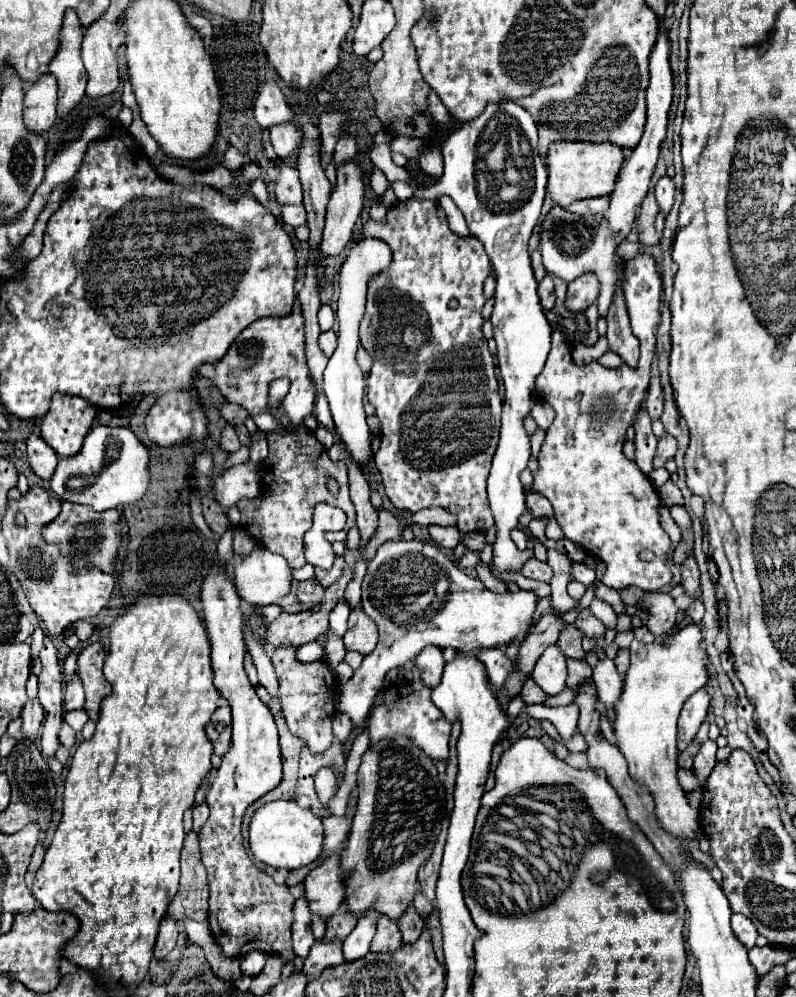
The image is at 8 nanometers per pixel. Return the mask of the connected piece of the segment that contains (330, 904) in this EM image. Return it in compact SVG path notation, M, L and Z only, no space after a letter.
M339 852L327 858L321 866L311 870L305 876L305 898L309 902L309 910L317 914L321 920L333 916L333 912L343 902L343 888L339 878Z

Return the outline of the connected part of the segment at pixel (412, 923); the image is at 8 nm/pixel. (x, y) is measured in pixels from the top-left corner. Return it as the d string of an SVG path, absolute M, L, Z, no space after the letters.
M409 906L405 910L405 914L399 918L397 924L399 924L401 938L403 938L405 944L413 944L419 938L419 934L423 932L423 928L425 928L425 922L421 922L421 916L417 916L413 906Z

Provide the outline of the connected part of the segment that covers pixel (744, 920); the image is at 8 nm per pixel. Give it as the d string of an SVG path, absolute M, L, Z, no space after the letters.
M733 914L731 916L731 930L735 934L735 938L745 946L745 948L753 948L755 940L757 940L757 930L753 926L753 922L747 916L741 914Z

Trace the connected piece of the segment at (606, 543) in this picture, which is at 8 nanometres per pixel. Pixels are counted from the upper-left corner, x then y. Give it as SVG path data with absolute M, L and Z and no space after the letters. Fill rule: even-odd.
M643 250L633 260L627 260L626 265L623 290L631 329L640 341L639 368L631 370L623 364L617 370L609 370L597 362L577 368L565 336L557 330L553 332L553 346L545 370L537 378L537 390L555 408L557 416L537 456L539 468L533 474L533 484L527 486L525 492L545 496L553 504L565 536L581 544L587 554L593 552L593 556L605 564L601 576L605 586L615 590L637 586L645 592L655 592L671 582L671 568L667 565L671 540L659 524L657 490L651 480L623 456L621 448L625 432L641 408L649 386L655 332L661 320L661 278L655 260ZM643 550L653 550L655 558L643 562L639 558Z

